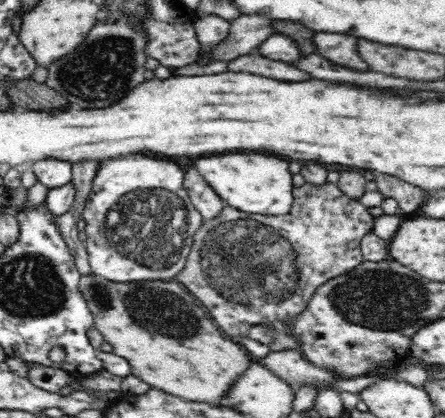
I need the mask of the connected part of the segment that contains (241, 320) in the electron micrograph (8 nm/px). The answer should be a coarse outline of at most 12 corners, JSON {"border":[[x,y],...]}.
{"border":[[334,182],[290,212],[202,220],[177,282],[224,332],[291,330],[365,261]]}

